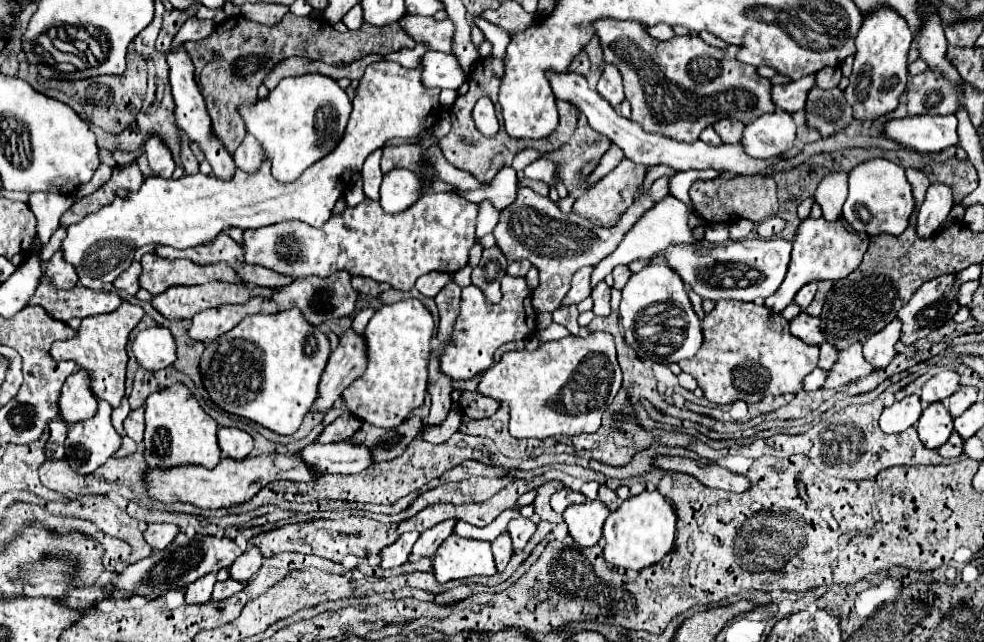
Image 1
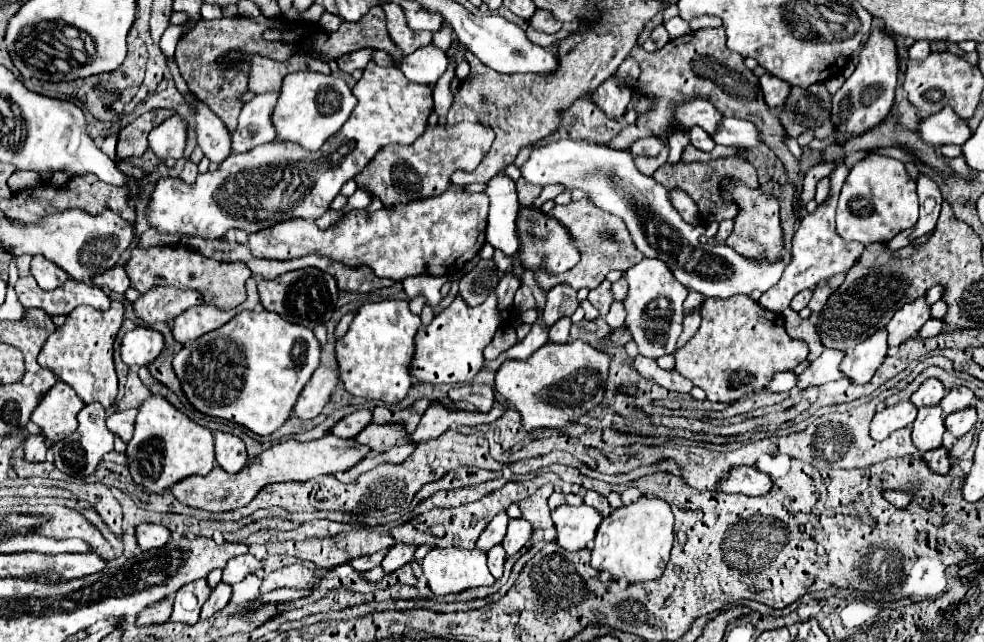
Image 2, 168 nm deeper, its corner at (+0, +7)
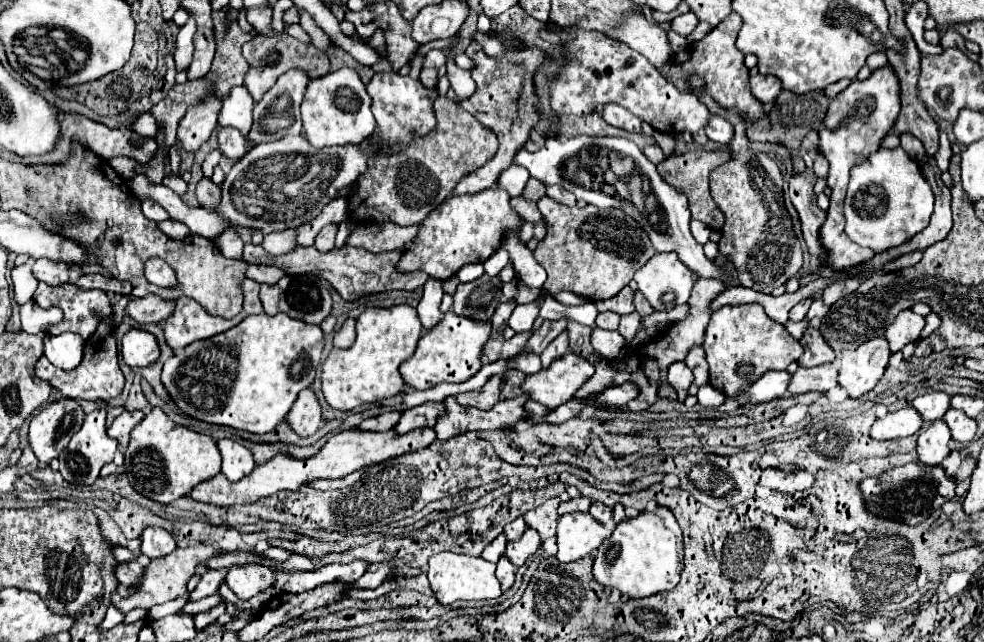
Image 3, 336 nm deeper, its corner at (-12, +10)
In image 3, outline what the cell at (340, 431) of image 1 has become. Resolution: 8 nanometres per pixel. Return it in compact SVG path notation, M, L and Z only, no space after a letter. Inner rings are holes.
M393 411L393 413L383 413L383 415L377 415L377 417L371 417L371 419L365 419L359 429L363 431L391 431L401 419L401 413L399 411Z

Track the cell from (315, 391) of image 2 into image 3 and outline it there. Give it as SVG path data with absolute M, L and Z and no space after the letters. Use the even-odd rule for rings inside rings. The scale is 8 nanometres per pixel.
M305 389L299 393L299 397L293 403L291 411L287 413L285 421L299 437L309 437L319 429L321 405L319 405L317 397L311 393L311 389Z

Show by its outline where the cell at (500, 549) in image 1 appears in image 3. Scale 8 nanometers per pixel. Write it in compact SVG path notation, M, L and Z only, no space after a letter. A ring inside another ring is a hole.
M503 555L501 559L499 559L499 563L497 563L497 579L499 579L499 583L501 583L501 591L507 591L507 589L511 589L511 585L513 585L513 581L515 581L515 567L511 567L509 565L509 559Z

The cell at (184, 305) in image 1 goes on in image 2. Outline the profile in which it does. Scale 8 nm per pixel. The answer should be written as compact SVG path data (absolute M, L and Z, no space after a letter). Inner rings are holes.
M159 286L145 292L139 300L135 300L135 312L147 324L153 322L171 322L189 306L197 306L201 302L201 294L195 290L177 290L175 286Z

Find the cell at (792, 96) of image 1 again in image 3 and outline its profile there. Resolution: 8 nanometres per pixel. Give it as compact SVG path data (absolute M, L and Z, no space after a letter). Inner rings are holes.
M753 75L749 83L753 97L757 97L765 107L771 107L775 97L781 93L781 81L773 75Z

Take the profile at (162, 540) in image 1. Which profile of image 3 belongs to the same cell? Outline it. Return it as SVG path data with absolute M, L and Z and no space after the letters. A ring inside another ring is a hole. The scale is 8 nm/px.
M147 527L141 535L141 553L149 559L159 559L175 549L175 539L171 533L159 527Z

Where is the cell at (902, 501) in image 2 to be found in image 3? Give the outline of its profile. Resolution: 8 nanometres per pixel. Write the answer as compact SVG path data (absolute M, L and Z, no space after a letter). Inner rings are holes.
M907 463L883 471L879 477L867 477L859 483L865 509L877 517L917 525L925 521L937 507L955 497L955 481L945 475L941 467L925 467L921 463Z

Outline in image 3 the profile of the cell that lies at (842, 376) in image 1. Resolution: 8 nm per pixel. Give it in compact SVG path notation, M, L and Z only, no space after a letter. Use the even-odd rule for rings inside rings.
M833 363L813 367L813 369L797 369L787 385L787 391L791 395L803 395L809 391L819 391L825 393L831 387L837 385L837 369Z

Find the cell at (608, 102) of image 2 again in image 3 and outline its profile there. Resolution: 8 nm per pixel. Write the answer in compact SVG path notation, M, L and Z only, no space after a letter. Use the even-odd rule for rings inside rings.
M615 103L607 105L601 111L601 115L613 127L619 127L619 129L625 129L625 131L631 131L631 133L641 133L641 119L637 119L633 113L629 113L627 109L623 109Z

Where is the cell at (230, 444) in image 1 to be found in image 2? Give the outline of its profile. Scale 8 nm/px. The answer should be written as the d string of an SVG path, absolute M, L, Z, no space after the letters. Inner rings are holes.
M215 432L215 460L225 472L237 472L249 460L245 442L229 432Z

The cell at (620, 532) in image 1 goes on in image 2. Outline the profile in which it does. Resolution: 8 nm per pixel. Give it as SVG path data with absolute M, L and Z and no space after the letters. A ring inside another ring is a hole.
M641 496L637 502L613 510L597 528L591 566L609 570L611 576L627 578L629 582L645 582L659 578L673 548L673 512L665 500Z

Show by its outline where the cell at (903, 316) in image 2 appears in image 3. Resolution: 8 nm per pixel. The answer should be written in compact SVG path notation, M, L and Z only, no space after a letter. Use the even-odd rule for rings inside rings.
M911 309L901 311L893 321L893 325L885 329L885 339L889 341L891 353L901 351L907 343L915 343L923 327L925 327L925 319L921 315L915 315Z

